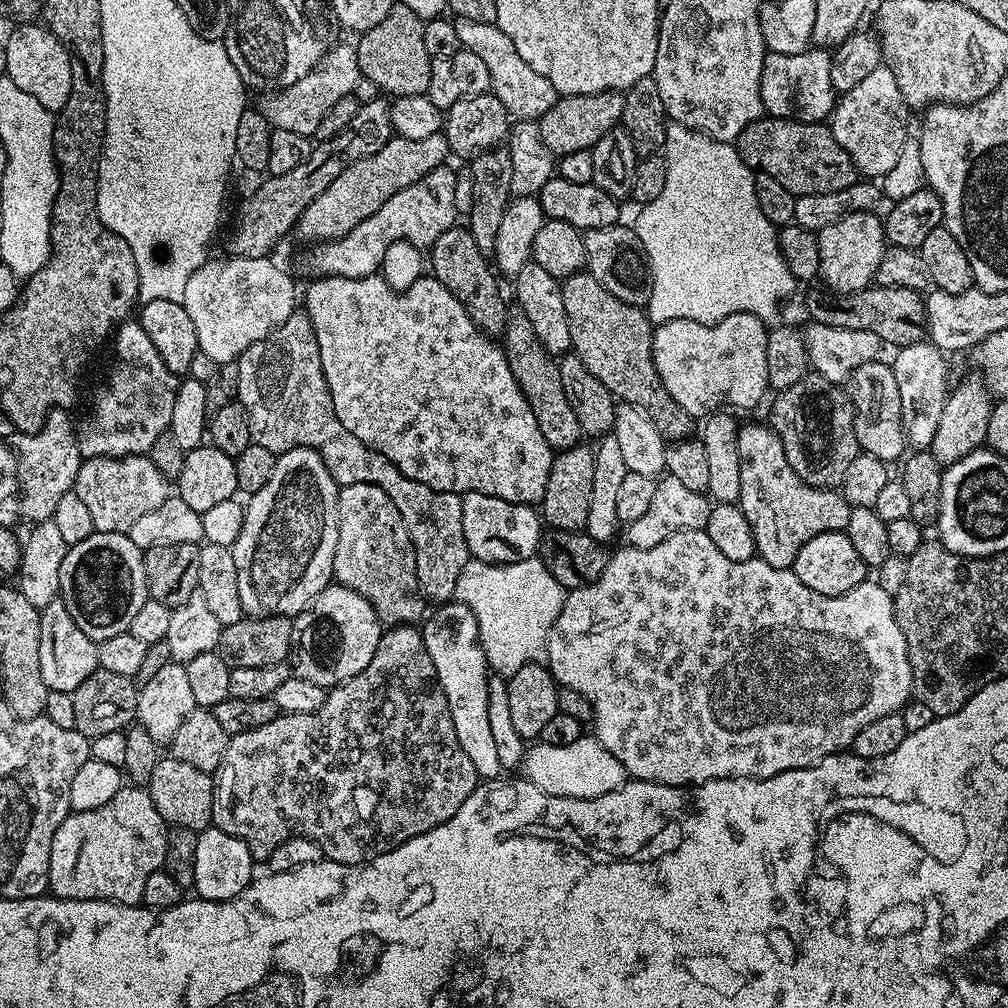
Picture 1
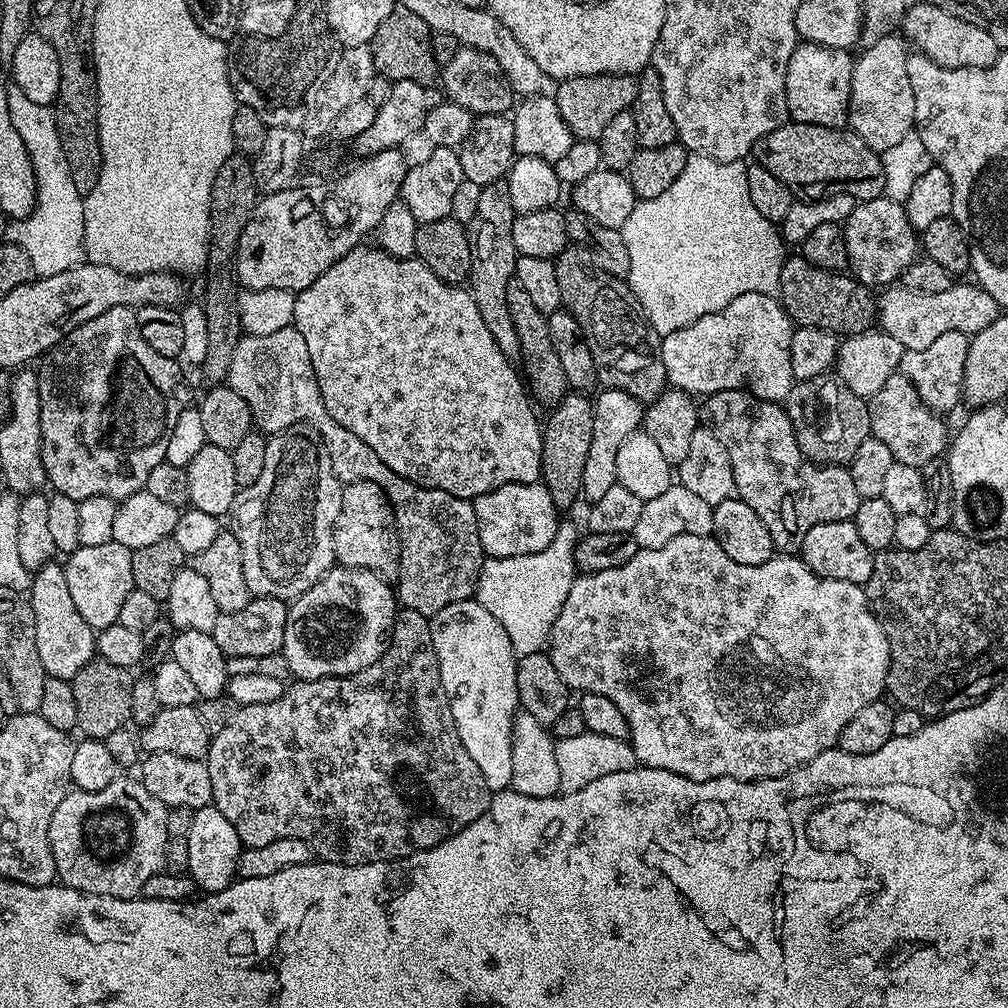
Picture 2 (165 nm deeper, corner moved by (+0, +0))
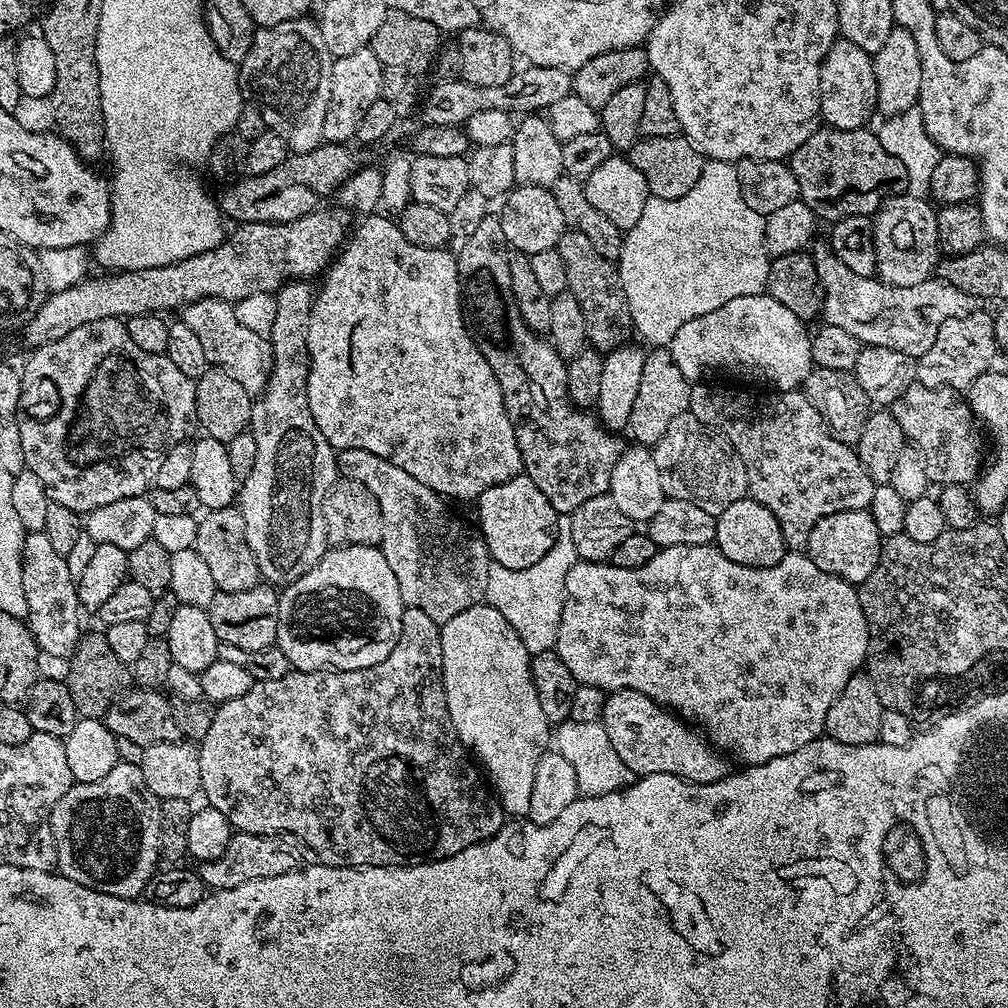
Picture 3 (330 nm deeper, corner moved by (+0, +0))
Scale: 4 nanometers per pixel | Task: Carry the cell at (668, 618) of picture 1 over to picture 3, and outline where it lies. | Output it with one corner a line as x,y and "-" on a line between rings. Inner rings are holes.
715,543
691,544
659,549
654,558
646,562
646,566
637,568
619,568
610,562
592,564
589,560
580,560
572,567
570,574
566,574
564,609
554,651
558,658
562,658
562,662
566,662
577,684
598,686
607,693
623,688
638,690
638,694
646,694
646,698
661,708
671,710
685,721
699,726
713,748
729,757
737,756
741,765
751,766
765,764
770,762
770,758
778,758
782,754
794,754
794,750
802,750
802,746
825,735
826,714
830,714
834,698
838,698
838,694
842,694
842,686
846,686
846,682
850,682
850,678
865,667
868,658
868,627
862,614
859,591
842,578
826,574
826,570
818,570
818,566
814,566
812,559
804,552
789,551
782,562
774,566
751,568
730,562
730,558
726,558
726,554
722,554

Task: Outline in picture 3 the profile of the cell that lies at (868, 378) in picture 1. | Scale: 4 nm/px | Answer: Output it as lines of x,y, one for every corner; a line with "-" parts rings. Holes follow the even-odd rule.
914,382
908,389
891,405
894,418
898,418
898,426
902,426
904,439
911,447
916,448
923,454
928,462
928,478
933,485
943,486
946,484
971,485
975,481
982,468
980,460
980,440
976,437
978,424
972,415
972,408
967,399
955,388
931,388
925,384

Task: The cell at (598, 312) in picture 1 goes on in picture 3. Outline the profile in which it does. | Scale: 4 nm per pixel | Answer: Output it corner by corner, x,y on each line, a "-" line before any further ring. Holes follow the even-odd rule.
564,231
555,249
558,254
562,254
562,262
566,262
567,292
578,298
582,318
586,318
588,344
601,354
612,352
634,332
632,315
628,309
626,294
622,290
619,267
613,261
602,258
602,254
594,250
590,238
586,238
586,234
581,232

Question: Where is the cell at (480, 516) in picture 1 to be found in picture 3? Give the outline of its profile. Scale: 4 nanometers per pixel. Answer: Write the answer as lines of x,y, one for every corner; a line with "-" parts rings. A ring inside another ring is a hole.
526,474
510,478
498,486
490,486
490,490
475,501
474,508
480,515
478,531
486,542
488,555
495,563
510,570
534,566
534,562
541,560
556,544
558,513
554,506
550,506
546,494
542,494

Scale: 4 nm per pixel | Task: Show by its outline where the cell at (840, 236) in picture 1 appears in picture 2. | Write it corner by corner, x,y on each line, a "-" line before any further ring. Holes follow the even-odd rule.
882,195
857,203
843,225
851,271
862,284
892,286
918,258
918,233
910,226
904,205

